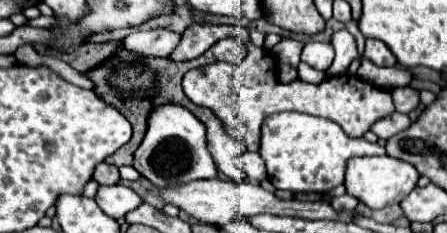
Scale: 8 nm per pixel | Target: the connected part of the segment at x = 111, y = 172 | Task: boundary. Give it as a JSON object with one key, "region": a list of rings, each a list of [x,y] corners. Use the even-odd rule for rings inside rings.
{"region":[[[102,162],[102,164],[98,164],[96,170],[94,170],[94,180],[96,180],[100,186],[118,184],[118,182],[120,182],[118,168],[116,168],[116,166],[110,166],[110,164],[106,164],[106,162]]]}

